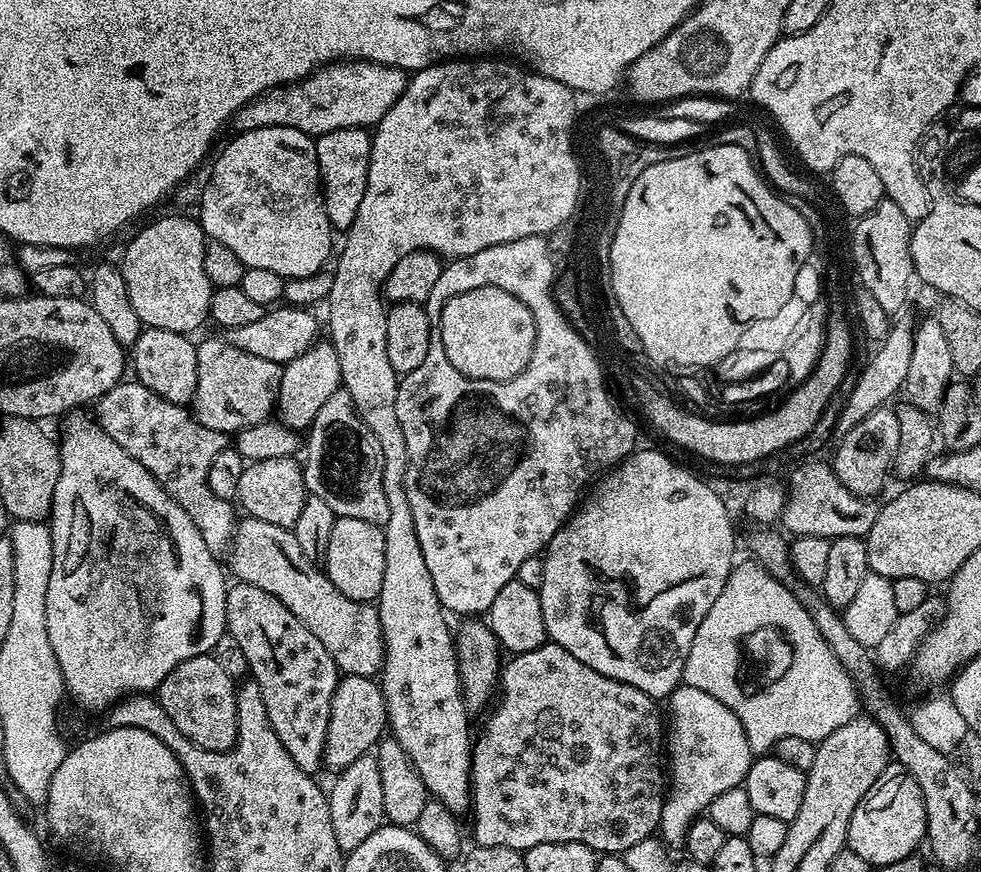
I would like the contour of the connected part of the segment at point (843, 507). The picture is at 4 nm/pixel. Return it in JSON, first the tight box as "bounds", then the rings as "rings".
{"bounds":[782,463,877,542],"rings":[[[827,463],[811,464],[799,469],[800,477],[793,482],[792,492],[790,488],[787,493],[782,524],[792,531],[793,537],[817,536],[831,542],[840,536],[867,536],[876,518],[877,505],[871,499],[854,495]]]}

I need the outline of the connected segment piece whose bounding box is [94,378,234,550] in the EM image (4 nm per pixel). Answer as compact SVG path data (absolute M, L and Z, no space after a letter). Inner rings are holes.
M128 378L123 382L116 384L106 394L102 394L99 400L95 401L94 409L95 419L98 421L100 428L106 430L130 458L134 458L155 478L155 480L164 487L182 510L190 514L194 526L202 534L206 546L214 550L227 549L232 543L233 525L216 524L212 516L200 516L200 488L202 492L202 482L208 479L208 467L210 462L214 462L214 457L224 448L229 447L230 440L227 435L218 430L210 430L210 426L202 426L202 422L196 420L195 415L185 405L166 402L158 394L154 394L146 386L142 386L135 379Z

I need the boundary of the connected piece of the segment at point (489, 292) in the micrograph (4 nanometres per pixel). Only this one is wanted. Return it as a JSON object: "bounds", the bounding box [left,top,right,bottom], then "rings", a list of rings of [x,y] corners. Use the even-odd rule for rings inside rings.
{"bounds":[440,287,536,381],"rings":[[[476,287],[450,298],[442,310],[440,329],[450,364],[476,380],[506,381],[516,377],[528,365],[536,337],[529,308],[500,287]]]}

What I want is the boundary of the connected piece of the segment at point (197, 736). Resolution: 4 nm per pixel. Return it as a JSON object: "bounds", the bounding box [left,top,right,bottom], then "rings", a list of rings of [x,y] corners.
{"bounds":[158,654,238,752],"rings":[[[209,654],[190,658],[174,666],[160,684],[158,699],[162,710],[170,714],[170,722],[178,726],[191,744],[215,752],[228,752],[238,738],[237,685],[232,684],[232,676],[224,669],[223,662],[214,657]]]}

